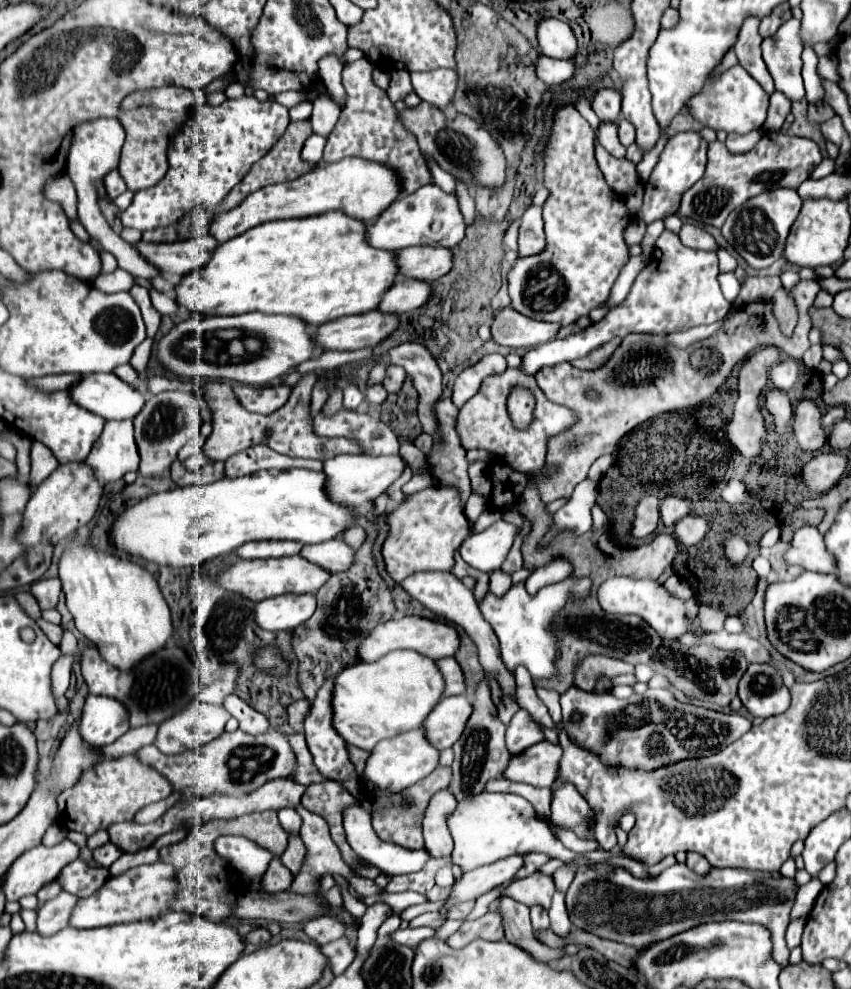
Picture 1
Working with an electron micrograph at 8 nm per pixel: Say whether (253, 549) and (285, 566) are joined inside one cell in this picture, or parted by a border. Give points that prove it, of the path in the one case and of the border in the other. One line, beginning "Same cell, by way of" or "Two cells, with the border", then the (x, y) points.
Two cells, with the border (239, 558), (278, 558), (300, 554)

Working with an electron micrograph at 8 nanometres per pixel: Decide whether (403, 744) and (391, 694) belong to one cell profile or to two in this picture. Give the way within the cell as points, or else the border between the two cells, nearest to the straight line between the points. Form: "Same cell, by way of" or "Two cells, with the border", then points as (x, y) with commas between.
Two cells, with the border (371, 752), (380, 741), (397, 737), (402, 733), (407, 733), (412, 729), (419, 729), (419, 726), (423, 726)

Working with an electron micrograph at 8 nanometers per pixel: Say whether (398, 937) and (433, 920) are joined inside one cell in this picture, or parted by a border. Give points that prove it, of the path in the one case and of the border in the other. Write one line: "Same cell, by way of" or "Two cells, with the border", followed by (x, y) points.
Two cells, with the border (409, 926), (412, 929), (428, 926), (432, 927), (432, 929), (435, 930)

